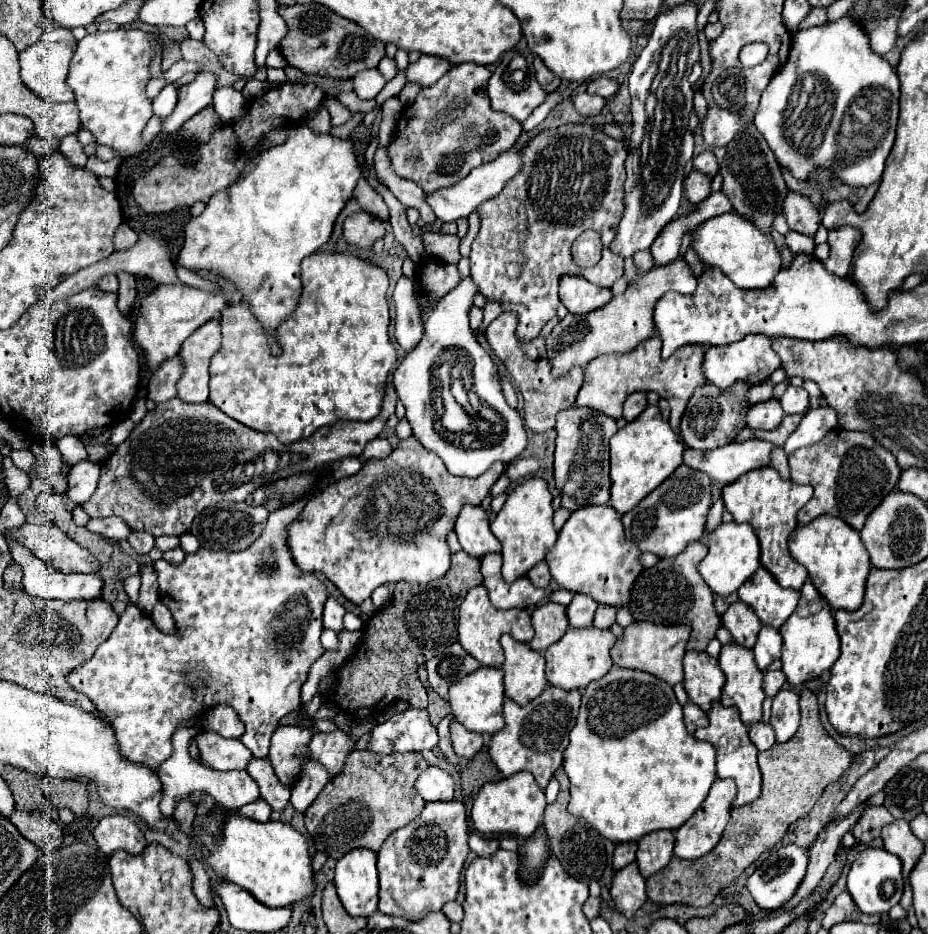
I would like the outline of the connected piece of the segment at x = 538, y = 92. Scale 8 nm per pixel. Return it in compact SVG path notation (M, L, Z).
M515 50L503 54L489 78L489 98L493 110L501 110L519 122L525 122L527 116L543 104L547 92L535 78L533 64L527 60L525 68L513 68L513 60L519 58Z

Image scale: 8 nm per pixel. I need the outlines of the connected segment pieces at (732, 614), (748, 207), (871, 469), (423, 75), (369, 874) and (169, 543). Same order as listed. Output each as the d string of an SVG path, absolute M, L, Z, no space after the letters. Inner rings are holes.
M735 602L729 606L729 610L723 614L723 626L743 648L753 648L761 630L759 618L745 602Z
M753 120L745 124L745 128L727 144L727 154L721 162L721 176L723 176L723 192L731 200L733 210L755 224L767 236L773 230L773 220L783 212L783 200L789 192L781 168L767 146L761 132L755 128Z
M843 428L831 430L817 444L795 450L789 456L789 466L791 466L791 480L793 482L811 484L815 488L813 498L797 514L799 524L809 524L817 516L831 514L831 516L839 516L841 520L845 520L855 530L863 528L863 524L865 524L867 516L873 512L873 508L877 508L883 502L883 498L897 488L897 482L899 482L899 476L901 476L901 468L899 468L895 456L889 454L881 444L877 444L873 440L873 436L869 436L865 432L849 432L849 430L843 430Z
M421 56L415 64L407 66L405 74L407 82L415 82L419 86L433 86L449 68L451 64L439 56Z
M355 848L337 860L337 894L351 916L371 916L377 910L377 854L367 848Z
M160 536L155 538L155 547L157 547L163 553L178 547L179 544L180 540L177 536Z

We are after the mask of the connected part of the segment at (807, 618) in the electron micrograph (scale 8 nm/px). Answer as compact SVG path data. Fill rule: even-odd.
M811 580L803 584L799 606L789 616L789 620L781 626L779 632L783 636L783 652L781 652L783 672L791 686L821 676L825 670L829 670L835 664L835 658L839 656L839 636L835 632L833 612L829 604L821 598L821 594L815 590Z

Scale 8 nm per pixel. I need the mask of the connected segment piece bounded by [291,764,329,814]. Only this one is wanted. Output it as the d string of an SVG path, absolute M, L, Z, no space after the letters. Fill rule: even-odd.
M309 764L309 768L305 768L305 776L297 780L297 788L291 788L291 806L303 814L327 782L329 774L325 772L325 768L321 768L319 764Z

